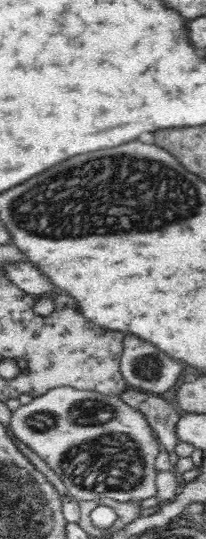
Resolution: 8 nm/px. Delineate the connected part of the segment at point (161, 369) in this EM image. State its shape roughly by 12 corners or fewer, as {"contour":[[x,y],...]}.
{"contour":[[133,335],[123,337],[124,382],[145,393],[171,389],[175,359]]}

